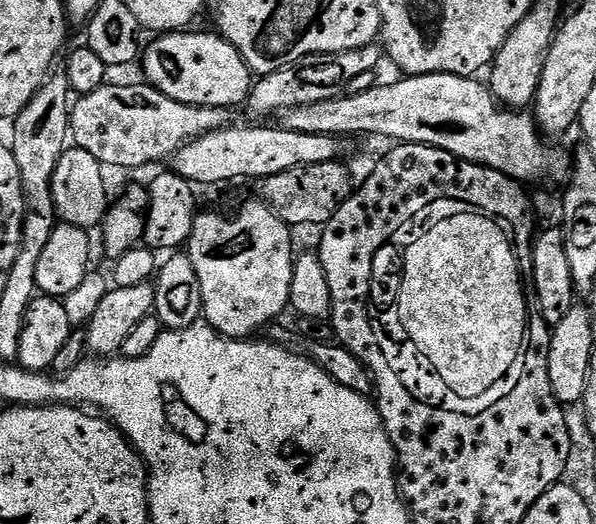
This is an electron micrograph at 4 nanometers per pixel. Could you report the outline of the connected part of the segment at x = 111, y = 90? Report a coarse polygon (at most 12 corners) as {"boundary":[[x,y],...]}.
{"boundary":[[107,82],[73,101],[73,143],[107,169],[169,161],[231,109]]}

